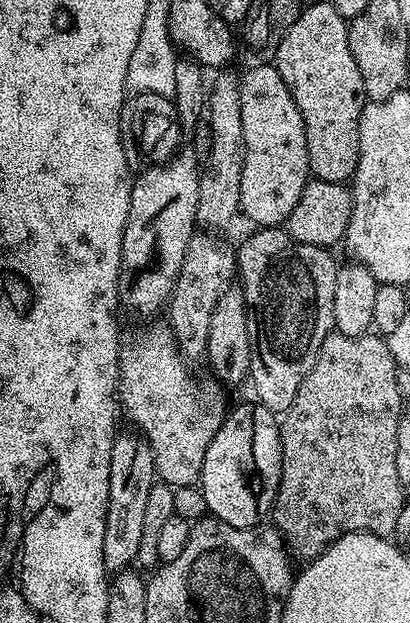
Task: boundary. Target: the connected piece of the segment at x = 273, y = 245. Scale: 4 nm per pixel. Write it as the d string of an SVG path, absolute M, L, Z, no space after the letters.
M260 227L245 239L236 249L238 285L244 290L244 310L250 339L250 386L256 392L255 400L266 406L270 412L287 413L302 379L314 367L318 347L322 339L333 332L334 326L334 279L338 261L331 257L329 250L322 245L298 243L280 227Z

